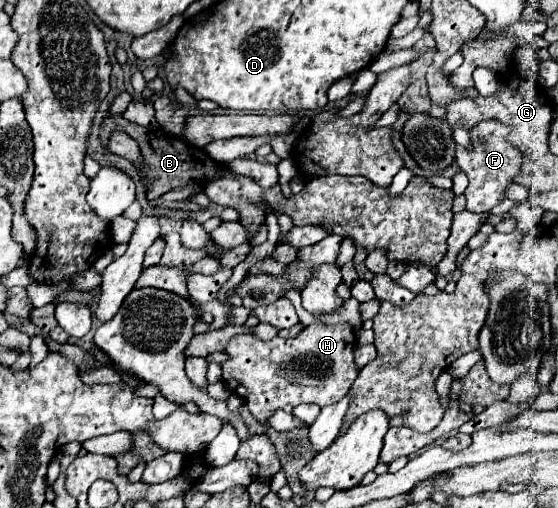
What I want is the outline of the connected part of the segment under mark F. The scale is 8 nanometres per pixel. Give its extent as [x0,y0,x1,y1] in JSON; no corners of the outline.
[457,121,523,213]

